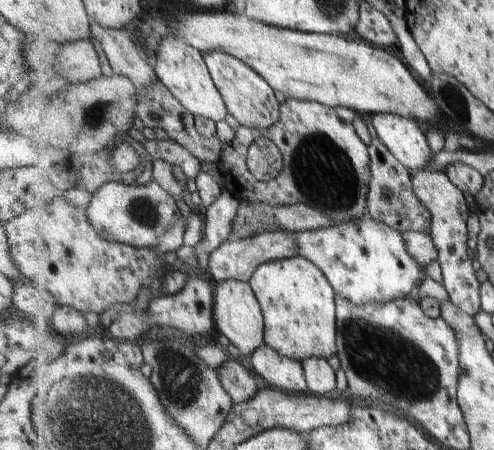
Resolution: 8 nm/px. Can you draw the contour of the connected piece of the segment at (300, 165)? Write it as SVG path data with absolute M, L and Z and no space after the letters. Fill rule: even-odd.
M286 98L280 107L280 119L275 126L268 129L249 128L240 125L235 138L225 145L223 158L217 164L223 177L223 187L229 190L240 201L269 202L273 206L301 203L327 214L333 222L346 223L361 218L368 208L368 196L371 184L372 168L370 148L359 138L355 126L342 120L337 110L319 102L311 102L296 98ZM258 138L270 138L283 154L283 170L281 174L269 182L255 179L248 168L248 150Z

